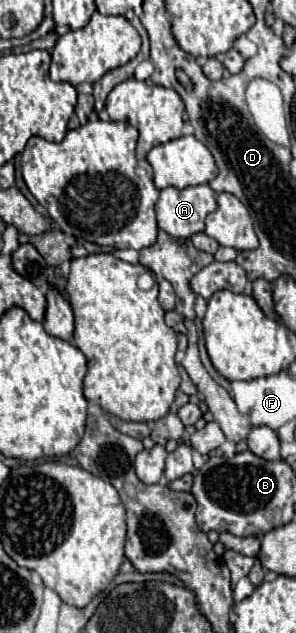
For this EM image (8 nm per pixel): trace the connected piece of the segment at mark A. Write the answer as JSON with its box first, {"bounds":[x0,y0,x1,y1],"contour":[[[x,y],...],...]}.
{"bounds":[155,185,215,237],"contour":[[[209,185],[161,189],[155,205],[159,229],[171,237],[191,237],[205,229],[205,217],[215,211],[215,191]]]}

